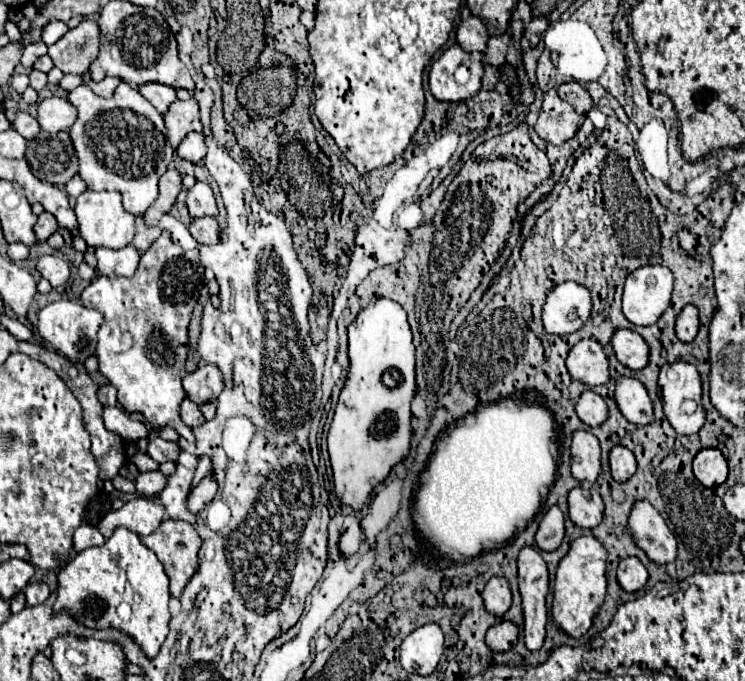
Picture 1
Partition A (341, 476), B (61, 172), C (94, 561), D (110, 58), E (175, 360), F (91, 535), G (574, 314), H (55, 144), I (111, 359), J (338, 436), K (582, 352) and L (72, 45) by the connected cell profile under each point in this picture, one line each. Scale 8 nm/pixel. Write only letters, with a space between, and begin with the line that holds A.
A J
B H
C
D
E I
F
G
K
L

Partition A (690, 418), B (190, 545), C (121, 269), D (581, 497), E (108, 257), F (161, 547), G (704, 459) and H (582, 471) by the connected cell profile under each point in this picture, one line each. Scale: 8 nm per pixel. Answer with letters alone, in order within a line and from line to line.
A
B F
C E
D
G
H

